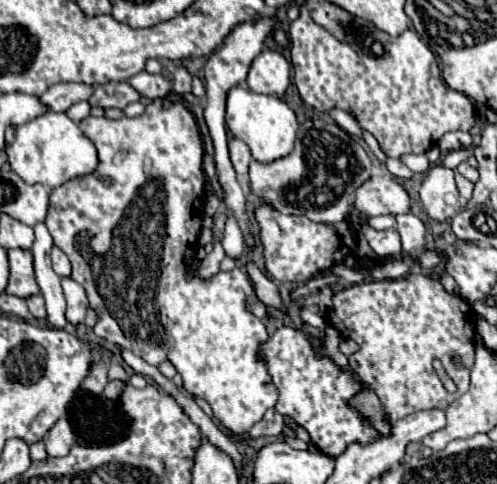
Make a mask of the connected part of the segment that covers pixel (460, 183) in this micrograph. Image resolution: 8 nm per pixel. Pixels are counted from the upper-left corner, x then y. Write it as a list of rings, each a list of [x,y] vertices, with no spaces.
[[[456,172],[456,186],[458,186],[458,192],[460,192],[462,200],[468,200],[468,198],[472,196],[472,188],[474,188],[474,184],[472,184],[470,180],[466,180],[464,176],[460,176],[458,172]]]

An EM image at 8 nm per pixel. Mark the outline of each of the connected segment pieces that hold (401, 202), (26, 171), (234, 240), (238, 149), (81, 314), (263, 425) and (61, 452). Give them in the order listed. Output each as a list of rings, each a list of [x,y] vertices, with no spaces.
[[[372,176],[356,190],[356,224],[362,222],[360,212],[364,212],[368,218],[380,214],[406,214],[410,212],[410,196],[394,176]]]
[[[46,112],[22,128],[6,130],[6,156],[12,170],[26,184],[44,184],[56,188],[72,178],[90,174],[98,166],[98,154],[94,144],[82,134],[78,124],[74,124],[66,114]]]
[[[228,216],[226,220],[226,230],[224,230],[224,240],[222,246],[226,250],[226,256],[232,260],[238,260],[244,254],[244,240],[242,240],[242,232],[236,224],[236,220],[232,216]]]
[[[232,138],[228,142],[228,148],[230,148],[230,160],[232,160],[232,166],[234,166],[236,174],[246,176],[248,174],[248,164],[252,160],[250,148],[242,140],[236,140],[236,138]]]
[[[62,278],[62,290],[66,298],[66,320],[72,326],[82,324],[88,310],[88,298],[86,298],[84,288],[72,278]]]
[[[272,408],[262,416],[262,420],[258,424],[252,426],[252,436],[254,438],[258,438],[258,436],[280,436],[282,428],[284,428],[284,416]]]
[[[66,418],[54,424],[54,428],[46,434],[44,444],[48,456],[66,456],[66,452],[70,452],[70,448],[74,446],[74,432]]]

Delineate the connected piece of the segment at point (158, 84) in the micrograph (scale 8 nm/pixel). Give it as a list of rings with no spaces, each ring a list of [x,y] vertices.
[[[140,72],[136,76],[132,76],[130,80],[130,86],[144,98],[162,98],[170,92],[170,82],[162,76],[162,74],[148,74],[148,72]]]

